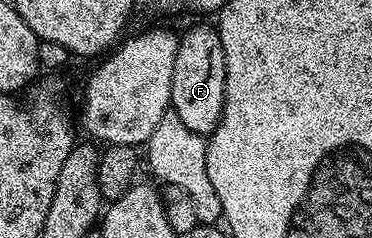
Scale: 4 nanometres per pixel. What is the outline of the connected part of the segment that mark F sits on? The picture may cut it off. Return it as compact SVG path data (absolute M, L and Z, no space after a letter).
M197 24L185 33L180 33L175 54L175 70L171 74L171 111L179 114L179 118L203 137L212 136L217 124L221 121L225 105L225 55L223 42L219 38L216 27Z

